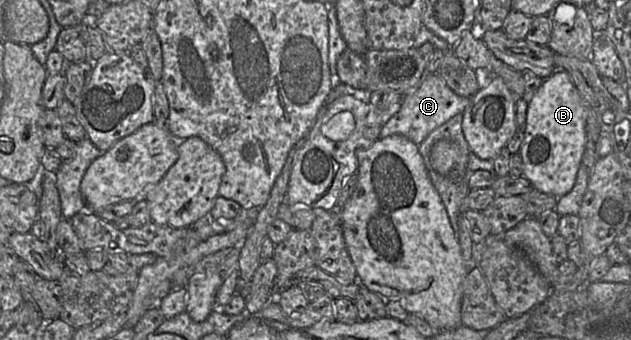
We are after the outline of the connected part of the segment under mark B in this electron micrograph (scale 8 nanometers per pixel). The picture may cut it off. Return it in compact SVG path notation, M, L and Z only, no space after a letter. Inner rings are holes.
M565 69L544 79L528 103L524 139L519 151L523 177L533 188L557 198L570 192L576 182L586 149L585 101Z

